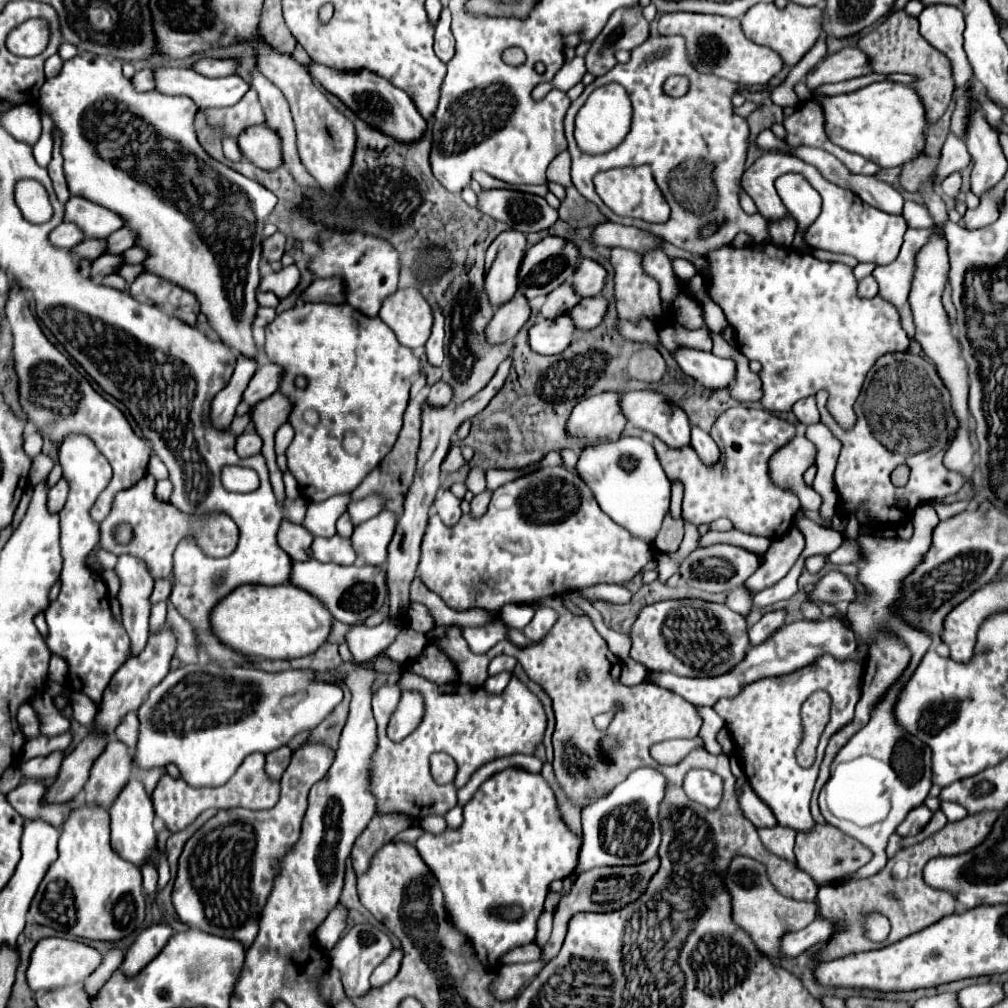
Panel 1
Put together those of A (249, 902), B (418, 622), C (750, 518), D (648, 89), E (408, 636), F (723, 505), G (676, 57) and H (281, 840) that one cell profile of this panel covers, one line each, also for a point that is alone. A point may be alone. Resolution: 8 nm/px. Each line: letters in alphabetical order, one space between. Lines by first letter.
A H
B
C F
D G
E

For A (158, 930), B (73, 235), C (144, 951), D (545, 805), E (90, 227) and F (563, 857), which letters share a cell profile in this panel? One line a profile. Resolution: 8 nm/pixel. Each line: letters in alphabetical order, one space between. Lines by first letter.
A C
B
D F
E

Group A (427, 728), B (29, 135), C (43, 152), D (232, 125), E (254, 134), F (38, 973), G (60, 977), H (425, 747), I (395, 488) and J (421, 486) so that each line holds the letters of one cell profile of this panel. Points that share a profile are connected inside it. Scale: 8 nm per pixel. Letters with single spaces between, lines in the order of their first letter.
A H
B
C
D
E
F G
I
J

